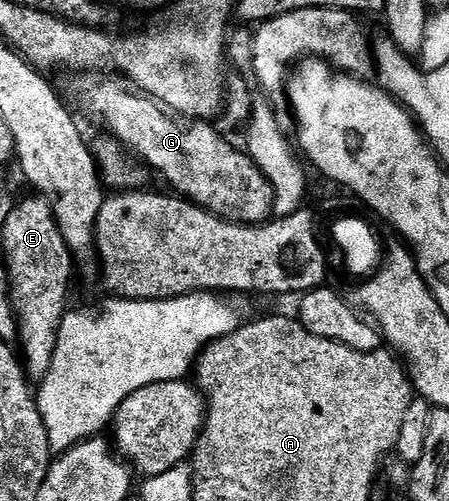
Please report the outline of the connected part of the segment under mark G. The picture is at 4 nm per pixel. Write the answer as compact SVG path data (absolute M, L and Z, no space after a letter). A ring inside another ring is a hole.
M82 72L71 78L74 79L70 82L70 94L78 101L79 108L94 118L102 118L103 124L110 129L107 131L113 137L137 155L151 171L159 170L166 177L167 184L171 186L169 189L175 195L185 198L187 202L194 202L226 222L241 222L244 226L257 226L271 221L274 214L274 193L268 176L260 172L260 168L251 160L249 154L241 149L234 150L232 143L225 142L218 135L214 124L176 114L170 107L157 102L149 94L142 93L127 79L110 72Z

